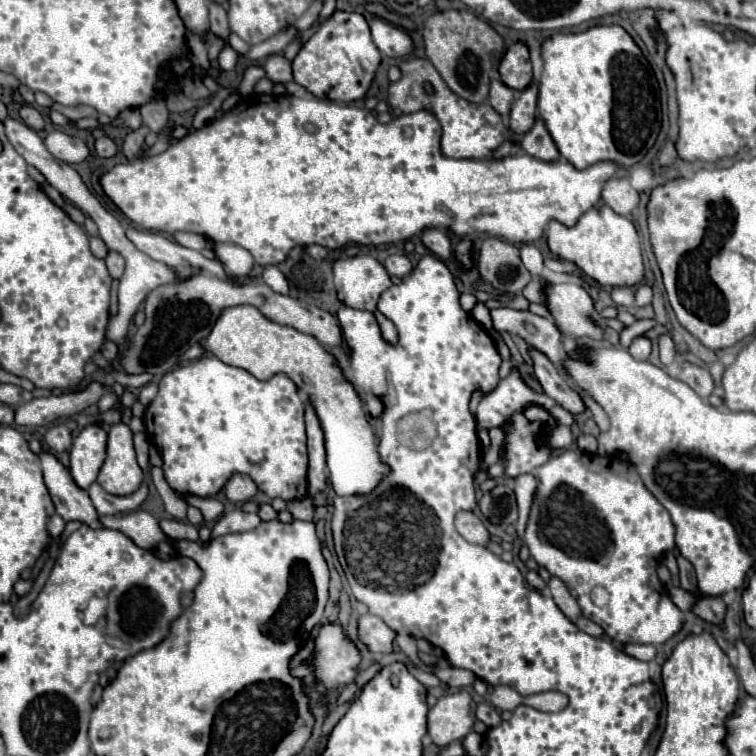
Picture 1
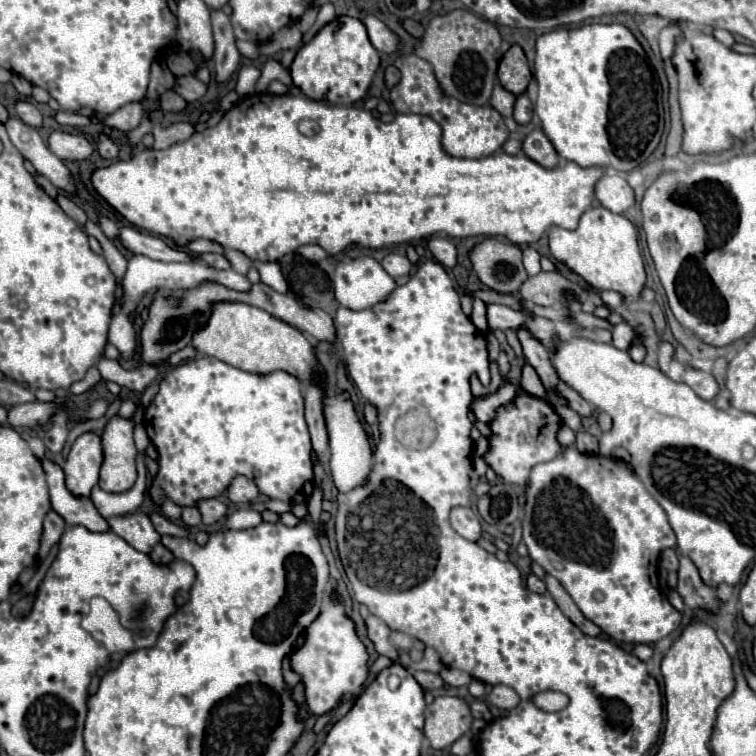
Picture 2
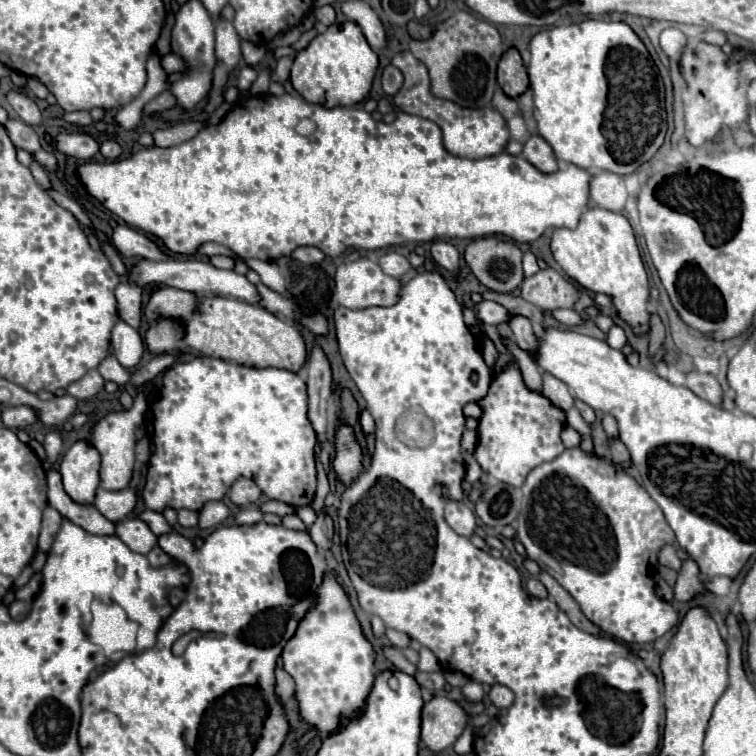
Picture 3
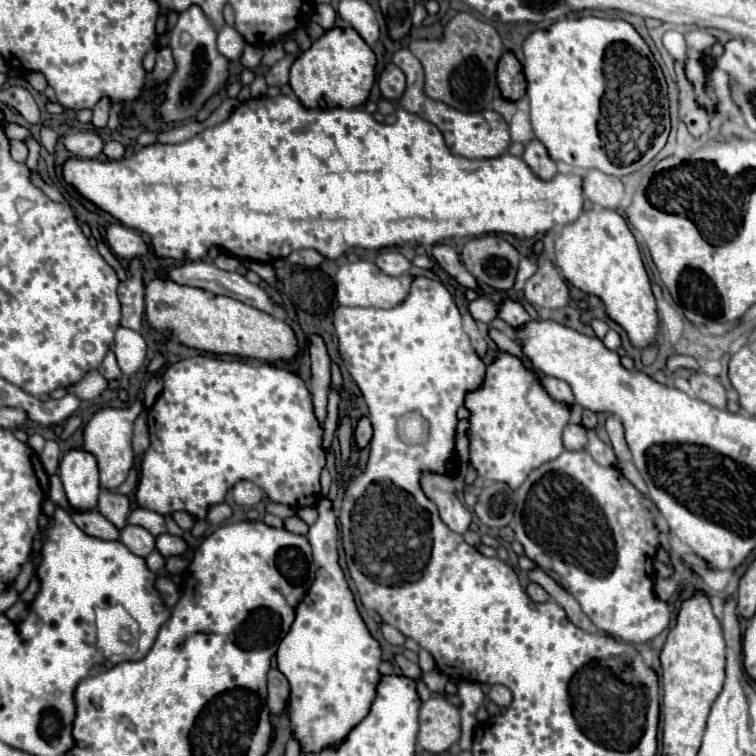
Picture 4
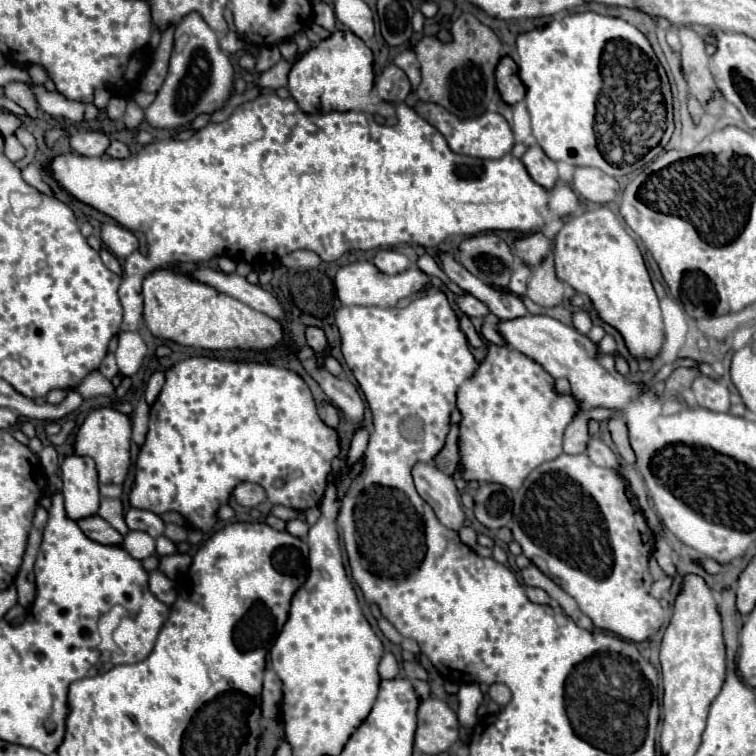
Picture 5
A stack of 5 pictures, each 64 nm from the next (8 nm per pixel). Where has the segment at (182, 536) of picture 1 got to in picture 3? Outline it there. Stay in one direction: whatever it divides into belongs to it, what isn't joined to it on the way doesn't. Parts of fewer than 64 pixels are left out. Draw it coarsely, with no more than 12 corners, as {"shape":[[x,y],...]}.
{"shape":[[144,510],[138,518],[156,534],[172,532],[160,512]]}

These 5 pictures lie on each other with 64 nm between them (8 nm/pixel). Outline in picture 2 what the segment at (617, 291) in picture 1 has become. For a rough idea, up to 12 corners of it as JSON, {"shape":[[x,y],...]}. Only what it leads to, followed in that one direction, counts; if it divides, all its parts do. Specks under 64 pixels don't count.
{"shape":[[600,292],[604,306],[610,310],[622,306],[618,292]]}

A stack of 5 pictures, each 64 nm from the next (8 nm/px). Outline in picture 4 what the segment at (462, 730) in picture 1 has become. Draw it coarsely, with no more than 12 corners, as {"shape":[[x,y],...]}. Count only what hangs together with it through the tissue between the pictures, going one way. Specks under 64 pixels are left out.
{"shape":[[442,696],[420,708],[418,742],[430,754],[460,738],[460,714]]}

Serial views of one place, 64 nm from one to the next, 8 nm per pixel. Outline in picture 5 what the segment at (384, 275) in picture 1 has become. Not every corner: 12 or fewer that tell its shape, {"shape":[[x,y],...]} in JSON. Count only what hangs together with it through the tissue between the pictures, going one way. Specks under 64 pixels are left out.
{"shape":[[372,262],[342,266],[342,304],[396,306],[430,276],[412,266],[388,276]]}

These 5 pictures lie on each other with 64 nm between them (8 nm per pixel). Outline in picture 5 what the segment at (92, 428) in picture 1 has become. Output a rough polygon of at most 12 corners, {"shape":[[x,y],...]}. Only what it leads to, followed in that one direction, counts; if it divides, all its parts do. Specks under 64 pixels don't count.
{"shape":[[88,456],[62,464],[66,516],[74,522],[100,508],[98,474]]}

